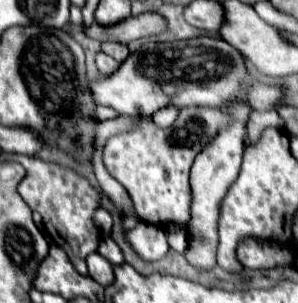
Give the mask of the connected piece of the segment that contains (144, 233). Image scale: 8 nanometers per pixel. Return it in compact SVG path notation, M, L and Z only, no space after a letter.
M139 223L135 229L129 229L127 239L145 261L161 259L169 251L165 231L151 223Z

